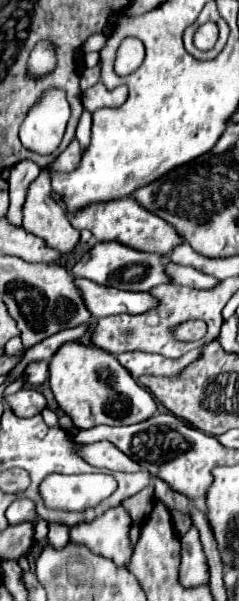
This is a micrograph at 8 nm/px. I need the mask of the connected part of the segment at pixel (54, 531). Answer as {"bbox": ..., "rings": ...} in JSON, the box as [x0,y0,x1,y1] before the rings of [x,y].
{"bbox":[49,525,69,549],"rings":[[[49,525],[49,545],[53,549],[63,549],[69,543],[69,529],[65,525]]]}

